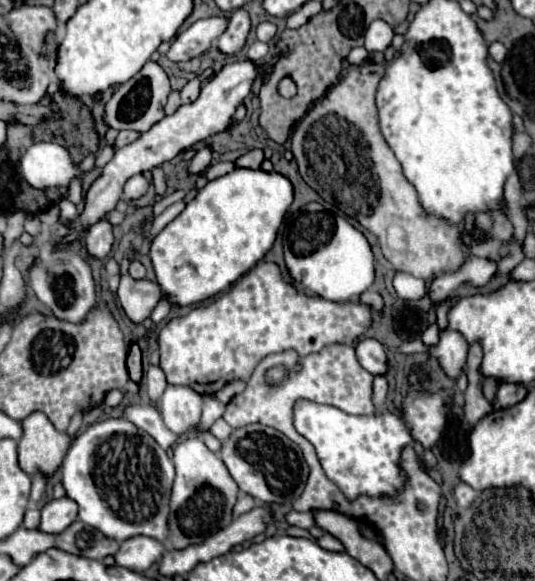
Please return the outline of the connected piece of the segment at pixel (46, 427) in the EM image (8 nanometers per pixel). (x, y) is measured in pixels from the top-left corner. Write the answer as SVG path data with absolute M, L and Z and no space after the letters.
M32 412L22 420L22 438L18 442L20 468L26 474L52 474L62 464L70 446L70 436L58 432L44 412Z

